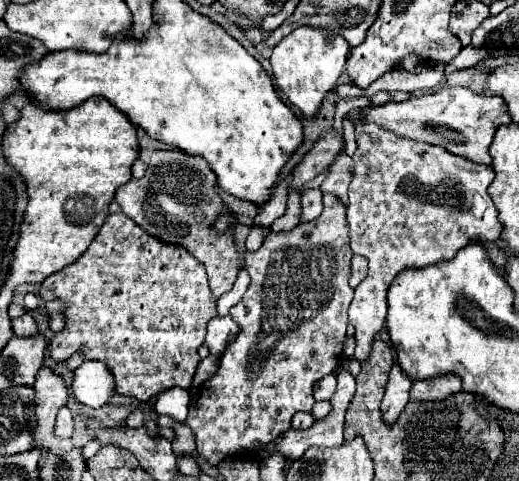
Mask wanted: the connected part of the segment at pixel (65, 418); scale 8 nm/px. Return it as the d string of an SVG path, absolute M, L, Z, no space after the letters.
M62 407L58 411L54 431L56 431L56 437L58 439L68 439L72 435L72 431L74 431L74 419L72 419L72 413L70 413L68 407Z

